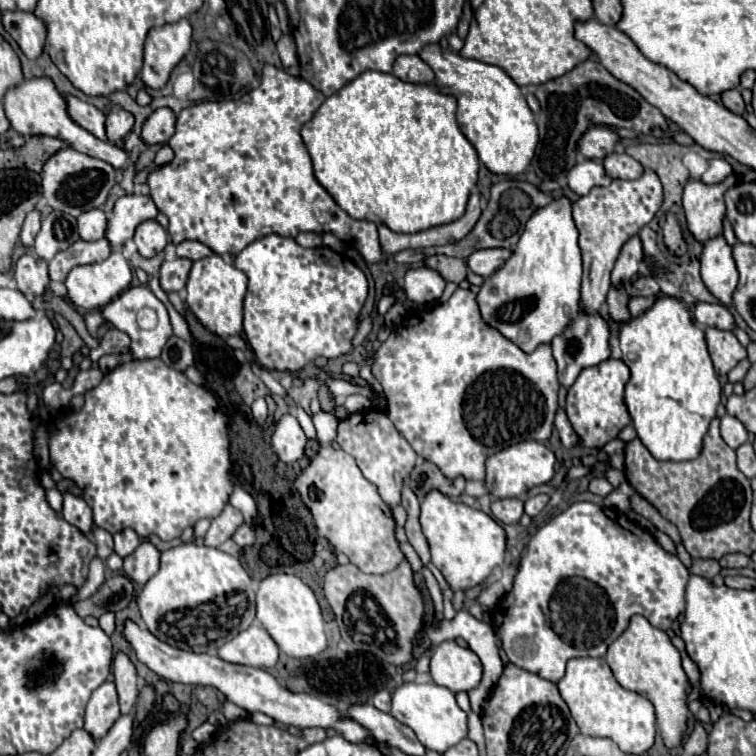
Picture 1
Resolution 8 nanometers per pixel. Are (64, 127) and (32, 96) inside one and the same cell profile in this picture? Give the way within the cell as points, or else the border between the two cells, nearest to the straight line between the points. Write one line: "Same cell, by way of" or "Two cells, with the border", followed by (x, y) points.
Same cell, by way of (60, 114)

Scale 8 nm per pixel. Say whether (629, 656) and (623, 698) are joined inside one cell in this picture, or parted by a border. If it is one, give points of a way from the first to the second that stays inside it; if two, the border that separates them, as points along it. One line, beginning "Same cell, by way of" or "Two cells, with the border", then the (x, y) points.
Two cells, with the border (604, 658), (617, 681), (625, 689), (636, 691), (653, 704), (655, 715), (657, 716), (658, 734)

